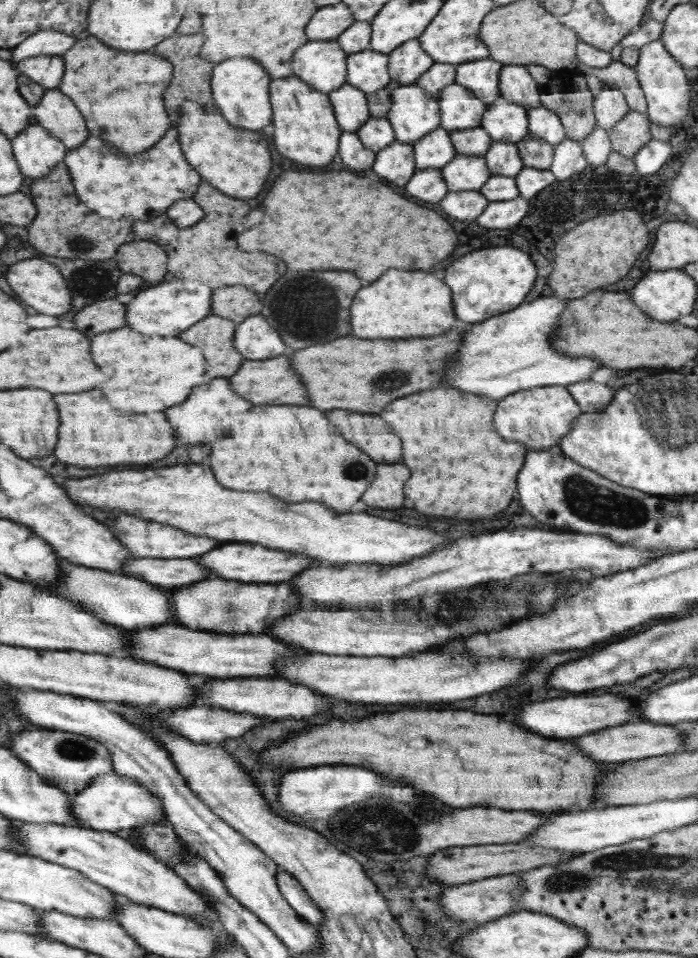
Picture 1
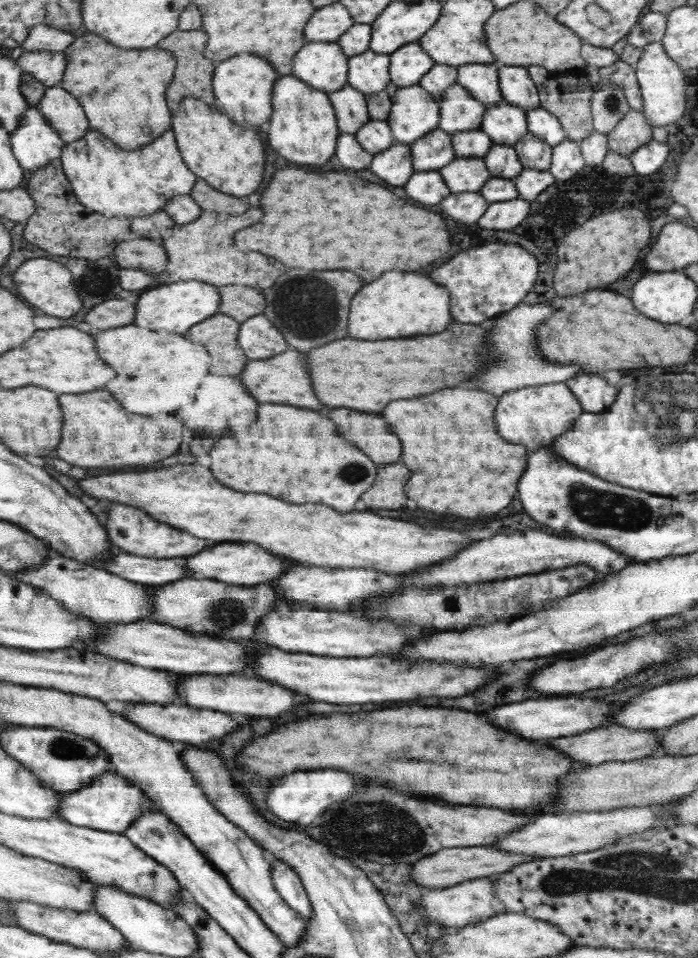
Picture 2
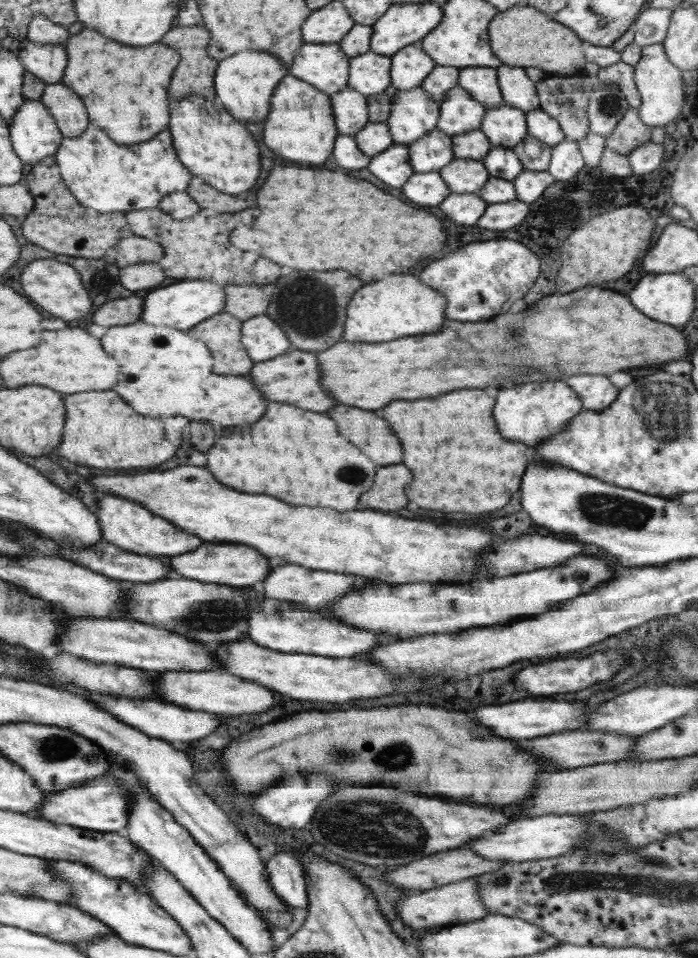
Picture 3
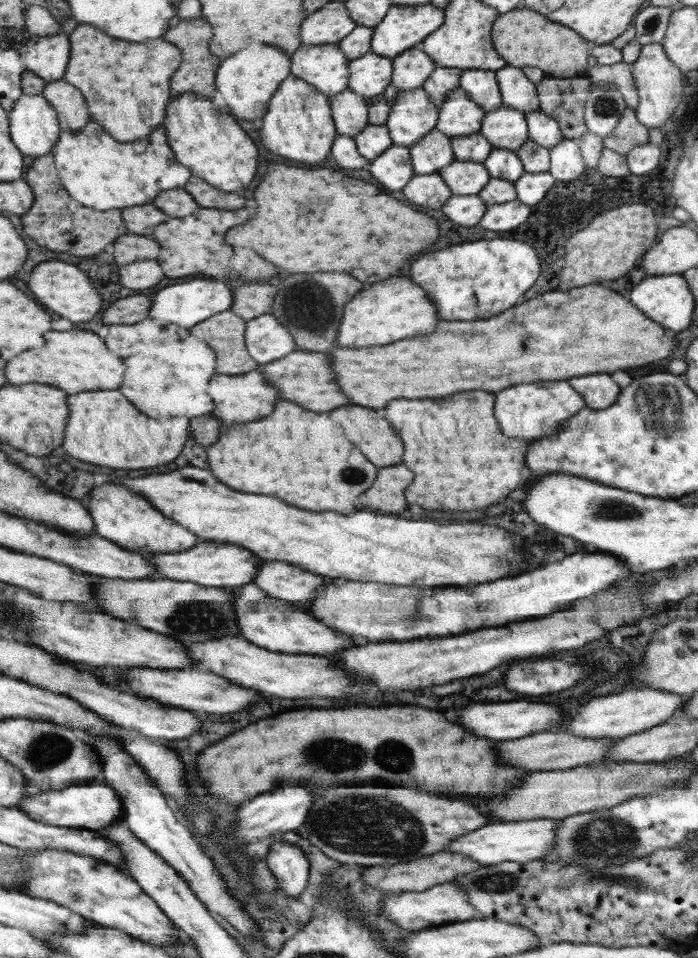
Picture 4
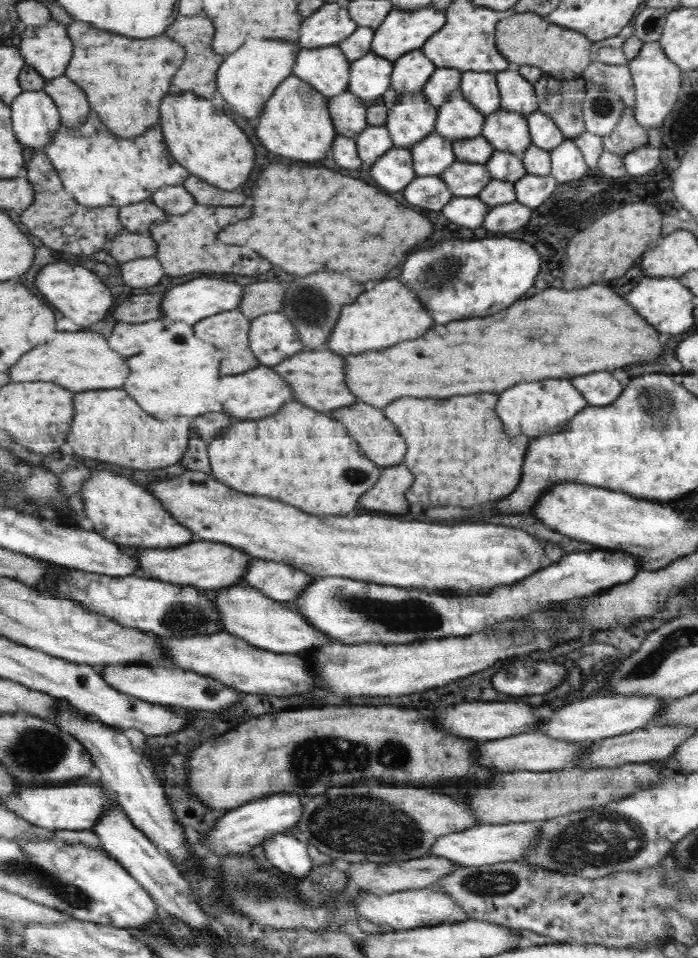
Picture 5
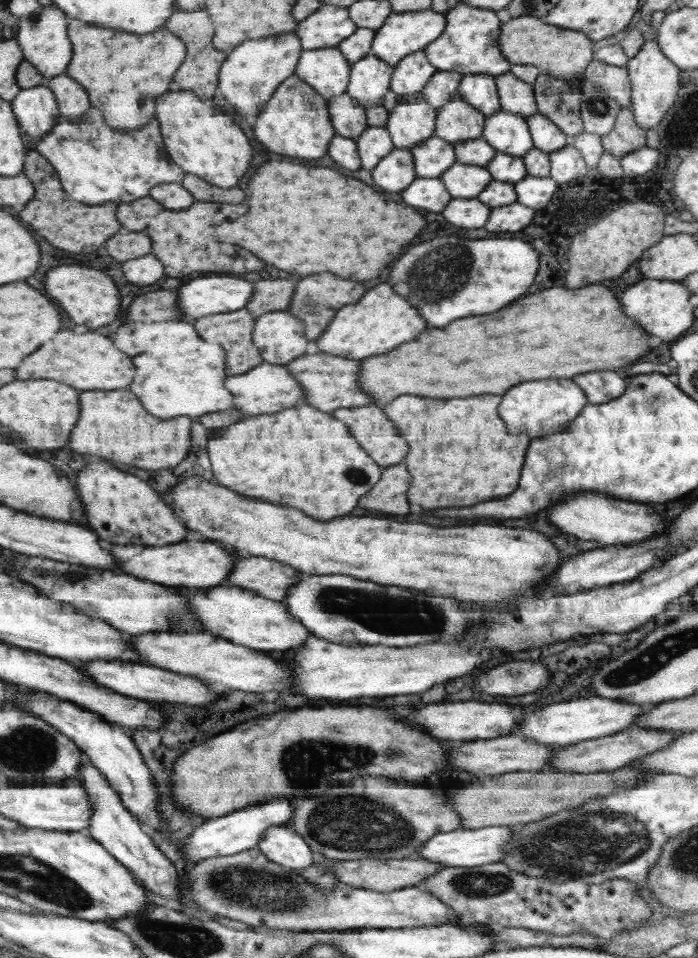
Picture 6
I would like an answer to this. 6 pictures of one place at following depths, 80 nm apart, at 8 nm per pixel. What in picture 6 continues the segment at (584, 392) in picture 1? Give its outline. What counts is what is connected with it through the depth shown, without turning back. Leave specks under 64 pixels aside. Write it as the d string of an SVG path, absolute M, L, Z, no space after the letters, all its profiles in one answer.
M594 372L572 378L586 393L590 405L604 404L621 397L626 390L624 380L616 372Z

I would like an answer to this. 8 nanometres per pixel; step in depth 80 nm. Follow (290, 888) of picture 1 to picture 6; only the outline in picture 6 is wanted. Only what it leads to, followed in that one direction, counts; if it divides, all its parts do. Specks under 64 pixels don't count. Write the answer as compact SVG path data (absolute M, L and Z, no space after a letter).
M271 826L256 846L272 862L286 868L306 868L313 864L313 849L292 826Z

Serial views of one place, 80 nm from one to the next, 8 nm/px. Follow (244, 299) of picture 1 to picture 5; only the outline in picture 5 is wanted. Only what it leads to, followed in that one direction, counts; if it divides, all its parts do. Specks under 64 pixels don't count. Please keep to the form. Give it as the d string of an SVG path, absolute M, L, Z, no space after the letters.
M256 282L244 290L244 298L237 309L251 320L279 311L284 305L284 288L278 282Z

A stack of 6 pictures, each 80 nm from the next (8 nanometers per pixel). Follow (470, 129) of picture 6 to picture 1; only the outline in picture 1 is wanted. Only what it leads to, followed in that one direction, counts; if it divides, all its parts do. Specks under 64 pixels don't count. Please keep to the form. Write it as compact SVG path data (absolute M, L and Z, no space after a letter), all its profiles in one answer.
M455 82L442 89L438 99L441 109L440 128L457 131L481 126L486 106L470 89Z

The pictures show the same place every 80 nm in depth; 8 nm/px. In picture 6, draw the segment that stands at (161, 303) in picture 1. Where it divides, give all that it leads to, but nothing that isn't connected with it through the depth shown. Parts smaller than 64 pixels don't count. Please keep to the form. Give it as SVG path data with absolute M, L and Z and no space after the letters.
M201 276L196 280L186 280L184 286L177 286L177 308L183 314L183 320L195 322L198 318L210 314L230 313L233 310L244 309L252 300L256 283L242 280L242 276Z

